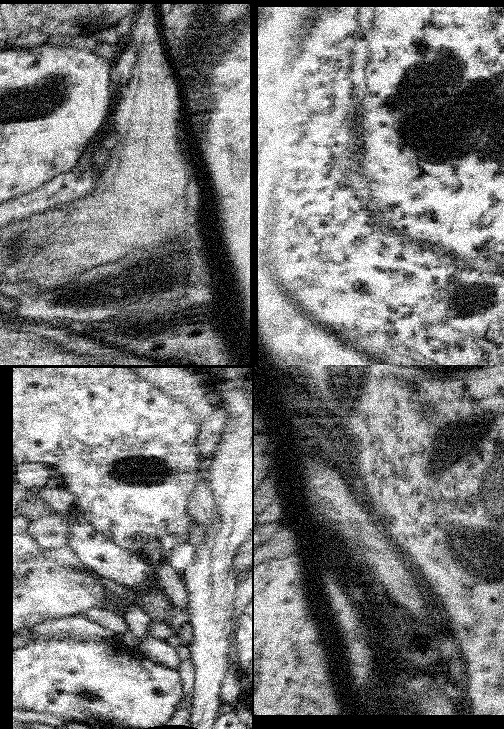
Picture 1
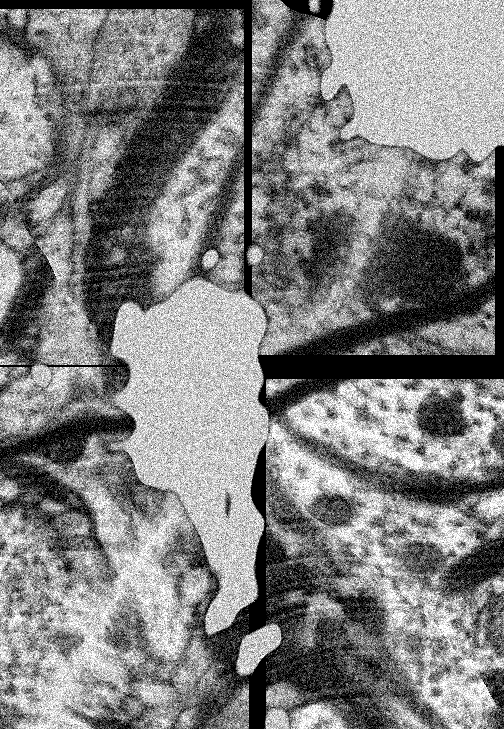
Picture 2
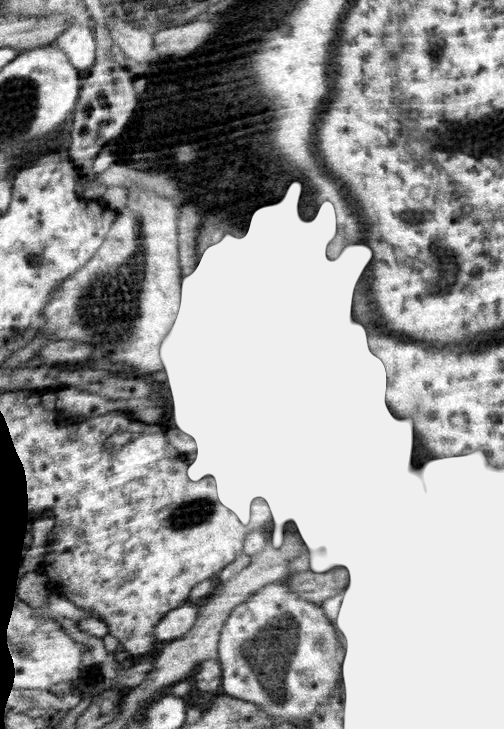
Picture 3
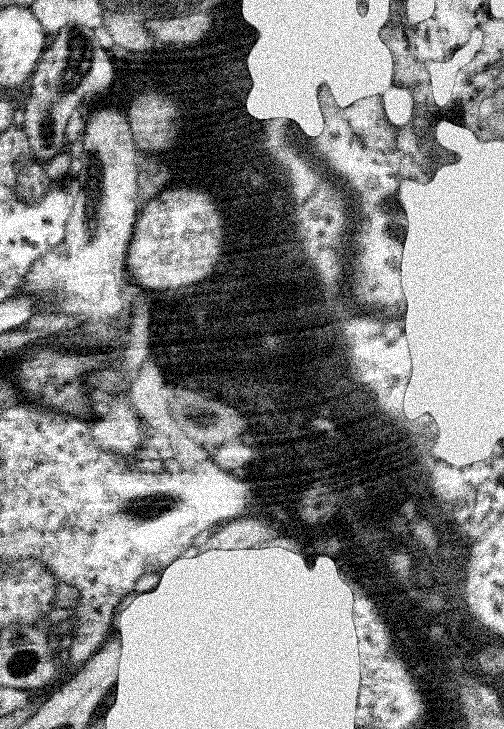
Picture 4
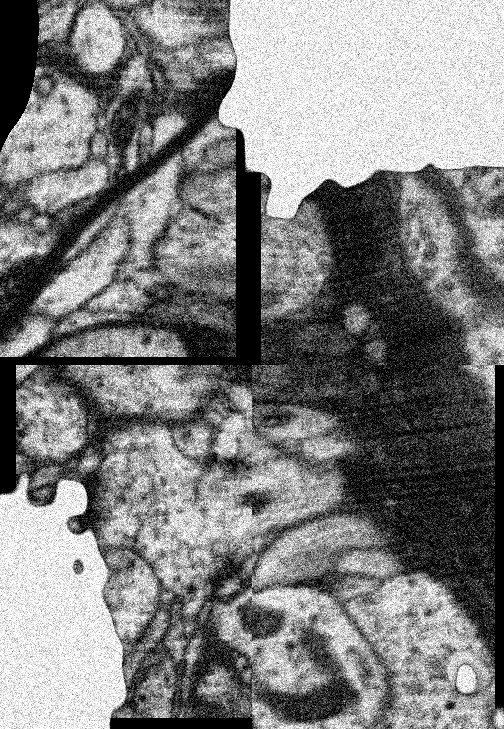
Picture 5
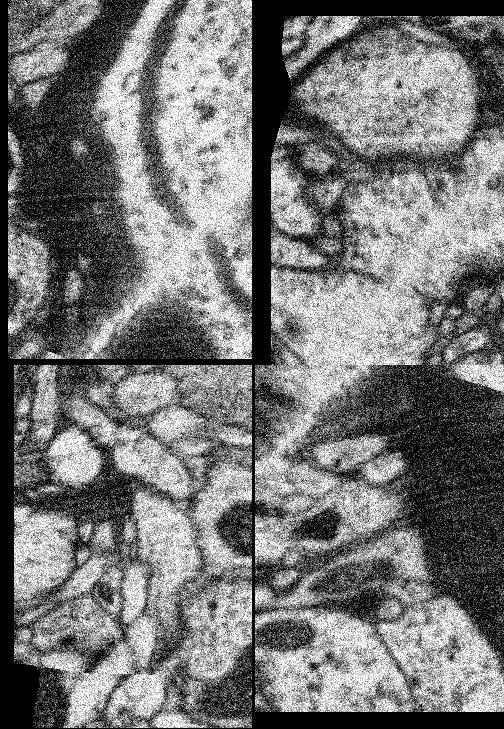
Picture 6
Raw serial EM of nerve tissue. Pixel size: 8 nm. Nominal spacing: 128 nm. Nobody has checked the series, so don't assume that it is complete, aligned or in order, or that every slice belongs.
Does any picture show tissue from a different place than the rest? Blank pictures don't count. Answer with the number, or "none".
none

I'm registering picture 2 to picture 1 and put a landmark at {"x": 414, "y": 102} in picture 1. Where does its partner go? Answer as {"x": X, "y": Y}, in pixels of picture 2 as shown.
{"x": 318, "y": 249}

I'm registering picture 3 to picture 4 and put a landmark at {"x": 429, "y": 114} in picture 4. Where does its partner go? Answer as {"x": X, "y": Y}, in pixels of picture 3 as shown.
{"x": 477, "y": 126}

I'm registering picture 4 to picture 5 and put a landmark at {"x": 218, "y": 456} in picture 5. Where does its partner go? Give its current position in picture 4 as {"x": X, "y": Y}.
{"x": 137, "y": 462}

